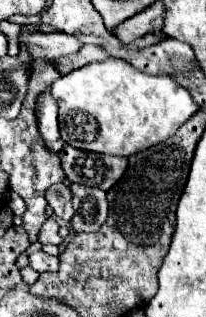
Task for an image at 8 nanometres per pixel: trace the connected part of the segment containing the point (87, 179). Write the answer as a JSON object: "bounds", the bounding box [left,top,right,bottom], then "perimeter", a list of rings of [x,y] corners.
{"bounds":[59,145,127,191],"perimeter":[[[63,145],[59,159],[71,183],[83,183],[87,187],[99,187],[103,191],[109,191],[127,167],[125,157],[87,153],[71,145]]]}

